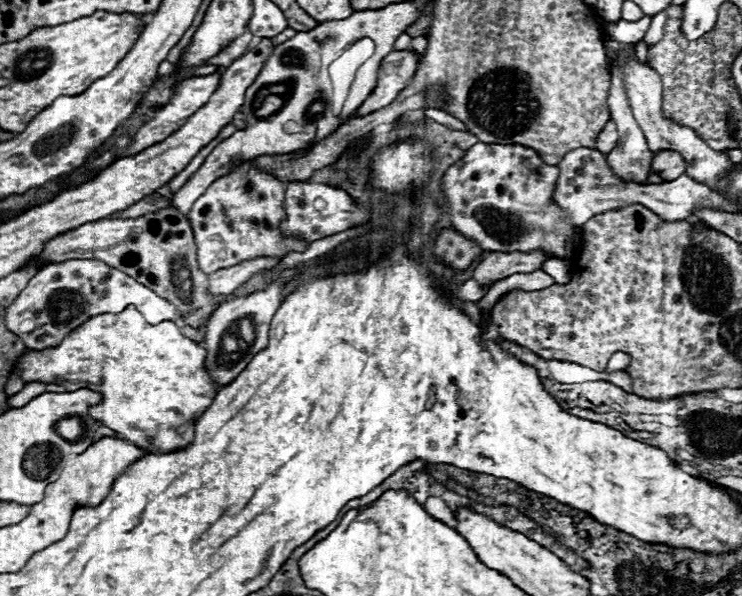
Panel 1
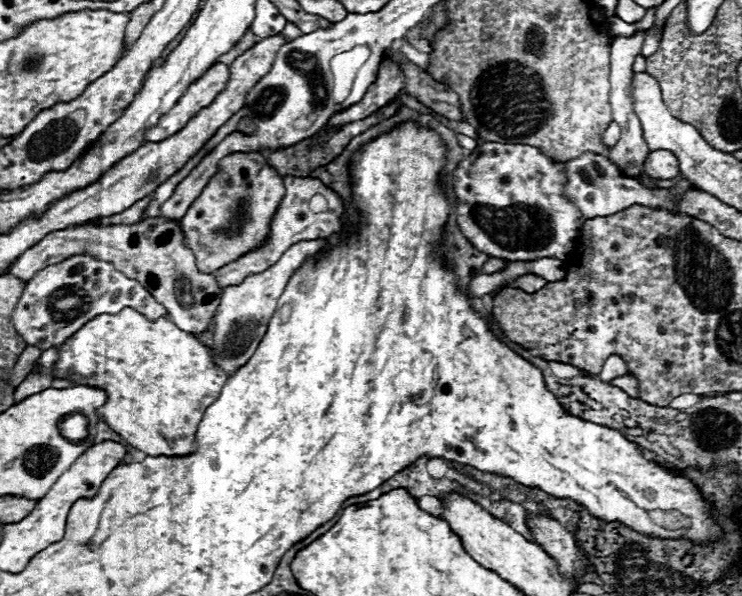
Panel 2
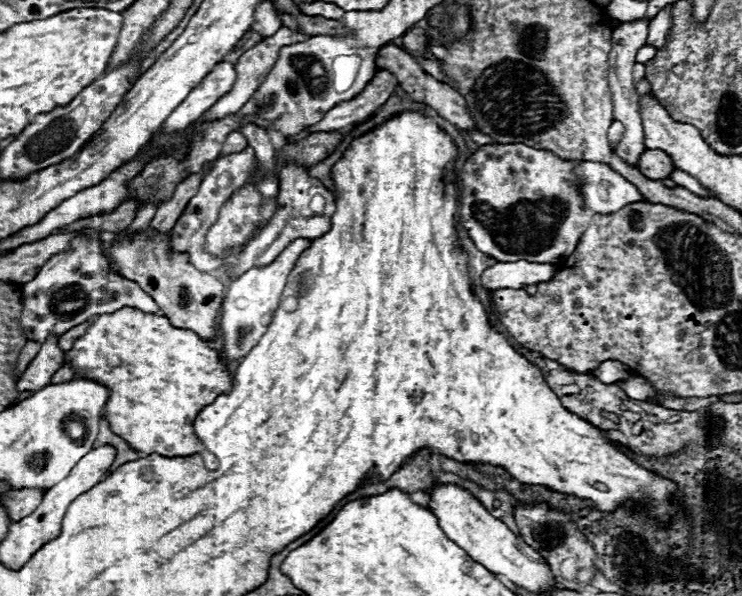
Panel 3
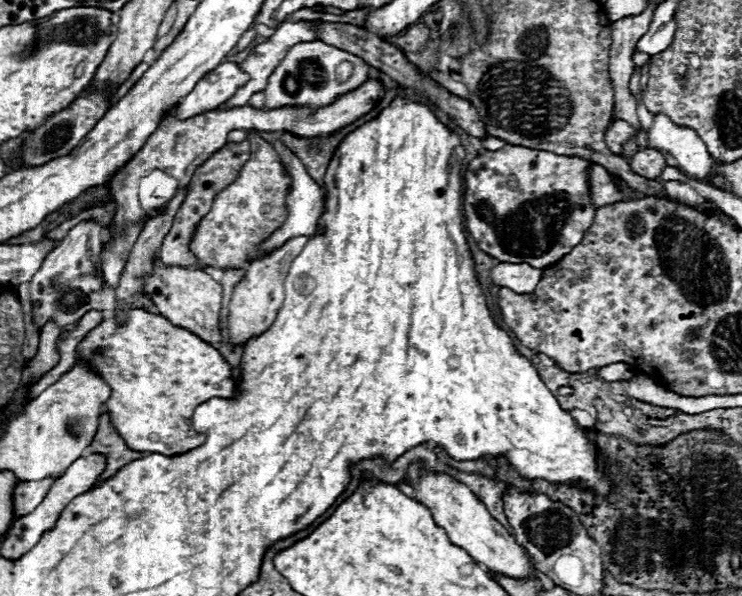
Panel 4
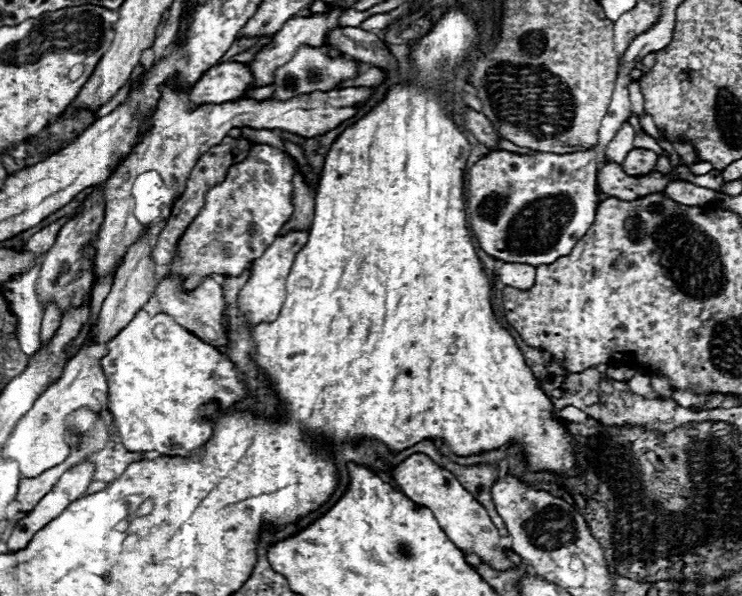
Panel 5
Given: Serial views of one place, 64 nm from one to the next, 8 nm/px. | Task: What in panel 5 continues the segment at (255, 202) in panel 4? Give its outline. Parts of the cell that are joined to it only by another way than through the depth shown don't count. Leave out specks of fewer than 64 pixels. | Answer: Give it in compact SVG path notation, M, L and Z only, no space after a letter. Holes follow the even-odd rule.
M252 144L248 158L234 164L228 170L228 178L208 190L204 208L178 242L180 258L168 266L168 276L186 276L184 288L190 290L202 282L202 276L212 272L222 276L238 276L246 272L274 242L276 234L294 212L290 204L294 190L292 178L294 166L286 154L268 144Z

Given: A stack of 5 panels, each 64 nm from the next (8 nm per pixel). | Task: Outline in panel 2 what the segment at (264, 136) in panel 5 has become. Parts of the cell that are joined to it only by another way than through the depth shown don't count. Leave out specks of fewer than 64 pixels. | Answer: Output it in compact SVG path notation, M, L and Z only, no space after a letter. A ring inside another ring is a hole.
M286 176L286 178L284 178L284 188L286 188L286 194L284 194L284 198L282 198L282 204L280 204L276 216L274 216L272 224L270 224L272 234L270 234L268 242L266 242L262 248L258 248L258 250L254 250L254 252L248 252L246 256L238 258L236 262L230 262L230 264L226 264L224 268L220 268L220 270L216 272L216 282L218 282L220 288L236 286L236 284L244 282L246 276L264 272L266 268L270 268L272 264L276 264L276 262L280 260L280 256L282 256L282 252L284 252L286 248L290 248L292 244L296 244L296 242L300 242L300 240L328 238L328 236L332 236L332 234L336 234L336 232L342 230L344 200L342 200L332 188L324 186L318 178L296 178L296 176ZM314 194L322 194L322 196L328 200L328 208L326 208L324 212L320 212L320 214L314 214L314 212L310 210L310 206L308 206L308 204L310 204L310 198L312 198Z

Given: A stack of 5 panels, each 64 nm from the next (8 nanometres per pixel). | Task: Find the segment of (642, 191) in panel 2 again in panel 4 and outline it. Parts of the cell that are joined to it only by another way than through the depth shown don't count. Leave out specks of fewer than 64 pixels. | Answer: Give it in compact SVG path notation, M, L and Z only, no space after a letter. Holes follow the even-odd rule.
M592 164L588 168L588 184L590 184L592 202L594 202L596 208L610 206L614 202L626 202L626 200L638 198L638 194L628 186L624 190L618 190L618 186L612 180L612 174L600 164Z

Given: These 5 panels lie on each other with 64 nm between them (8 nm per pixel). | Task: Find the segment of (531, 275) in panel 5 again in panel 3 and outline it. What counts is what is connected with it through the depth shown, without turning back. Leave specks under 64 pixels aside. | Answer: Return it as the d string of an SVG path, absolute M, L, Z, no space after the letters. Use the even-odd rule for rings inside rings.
M526 260L518 262L498 262L488 268L480 276L480 288L498 290L498 288L522 288L526 284L546 282L556 274L556 266L552 263L530 263Z

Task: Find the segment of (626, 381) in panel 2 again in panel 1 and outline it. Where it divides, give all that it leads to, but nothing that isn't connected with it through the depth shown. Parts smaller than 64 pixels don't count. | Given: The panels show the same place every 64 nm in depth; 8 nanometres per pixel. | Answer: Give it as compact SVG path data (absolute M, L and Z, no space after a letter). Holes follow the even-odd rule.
M626 370L610 372L610 374L606 376L606 380L608 380L608 382L612 382L614 386L620 386L620 388L622 388L622 390L626 390L626 392L632 392L632 378L630 378L630 374L628 374Z

